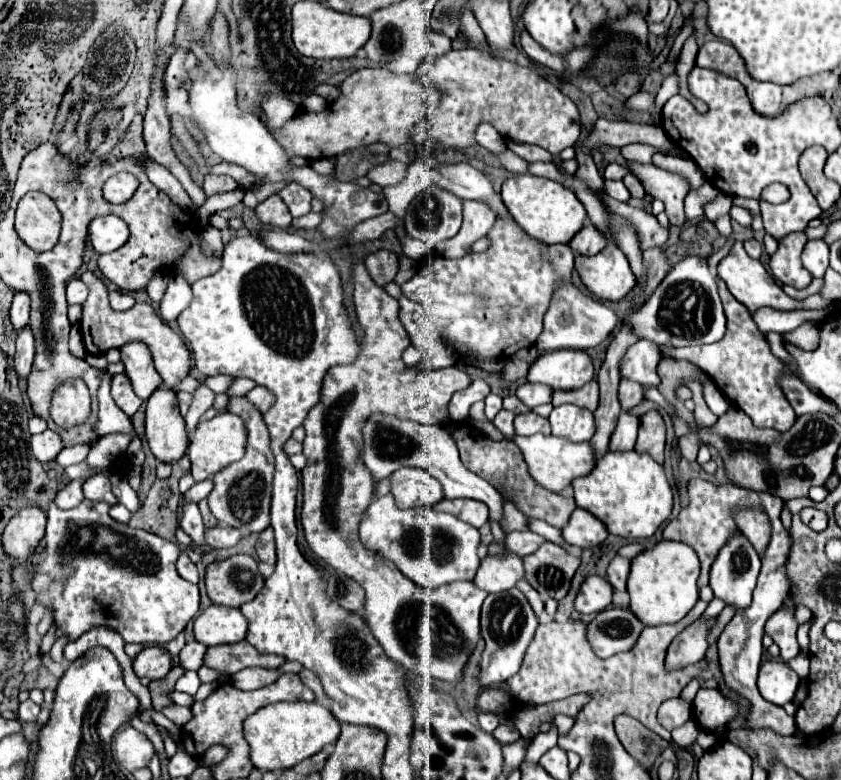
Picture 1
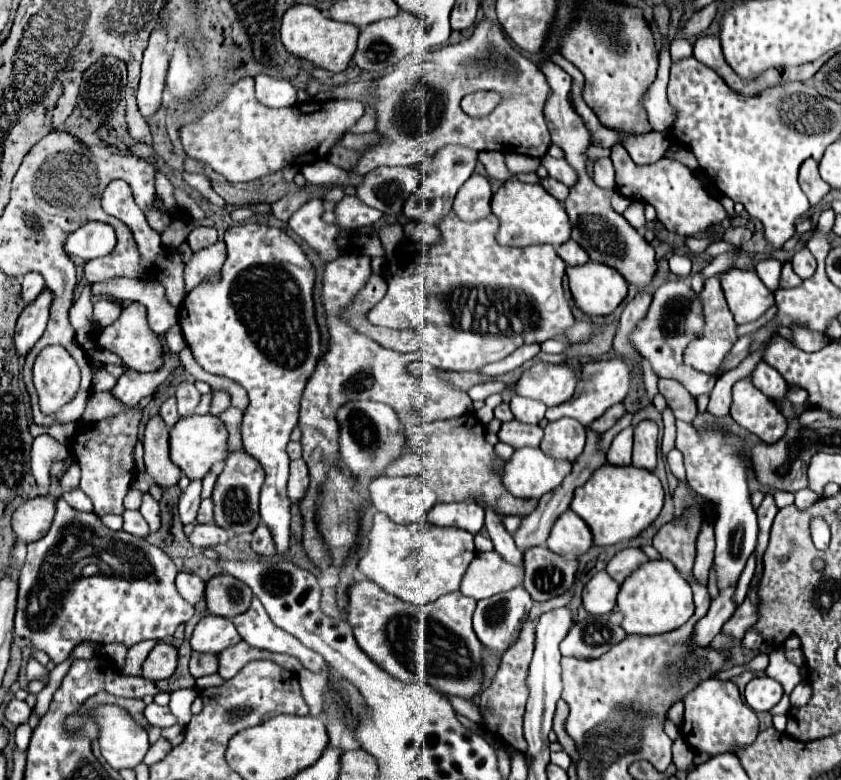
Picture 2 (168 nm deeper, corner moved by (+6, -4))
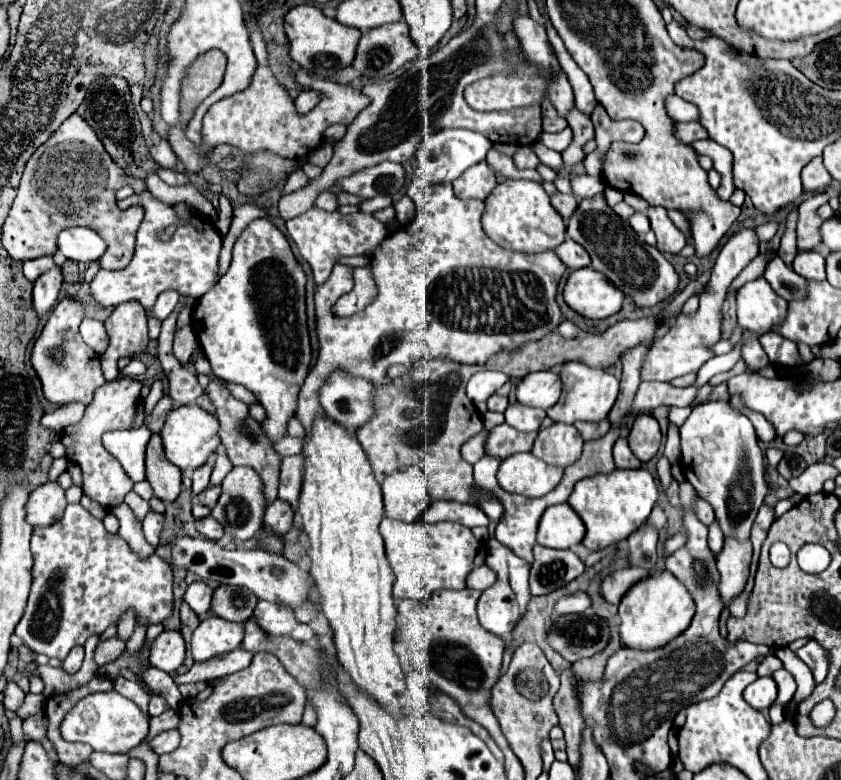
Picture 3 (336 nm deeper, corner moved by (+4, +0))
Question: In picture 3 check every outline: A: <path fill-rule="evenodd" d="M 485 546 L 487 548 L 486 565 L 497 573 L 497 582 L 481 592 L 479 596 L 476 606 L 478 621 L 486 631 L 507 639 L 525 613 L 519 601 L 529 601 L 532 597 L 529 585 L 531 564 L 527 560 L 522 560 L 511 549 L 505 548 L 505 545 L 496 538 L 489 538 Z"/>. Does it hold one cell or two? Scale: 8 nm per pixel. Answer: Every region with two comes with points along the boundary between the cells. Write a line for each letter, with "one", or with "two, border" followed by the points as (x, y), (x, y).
A: one

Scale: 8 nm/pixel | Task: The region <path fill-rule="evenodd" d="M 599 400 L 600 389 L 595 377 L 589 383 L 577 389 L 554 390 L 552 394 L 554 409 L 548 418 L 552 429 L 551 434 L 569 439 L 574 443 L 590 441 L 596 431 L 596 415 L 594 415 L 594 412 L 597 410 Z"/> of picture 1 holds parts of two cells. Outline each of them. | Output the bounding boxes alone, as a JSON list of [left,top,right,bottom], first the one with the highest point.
[[552,377,600,412],[549,404,596,443]]

